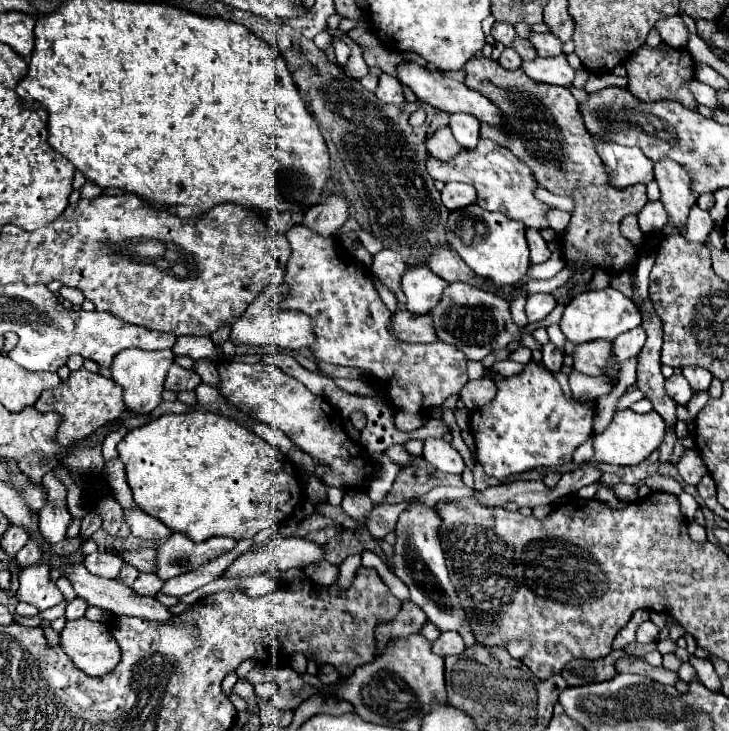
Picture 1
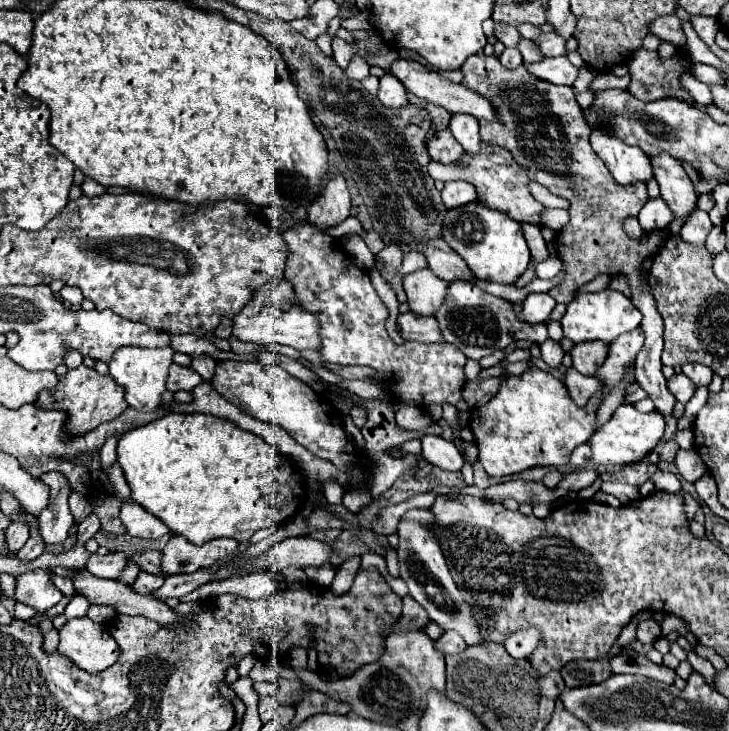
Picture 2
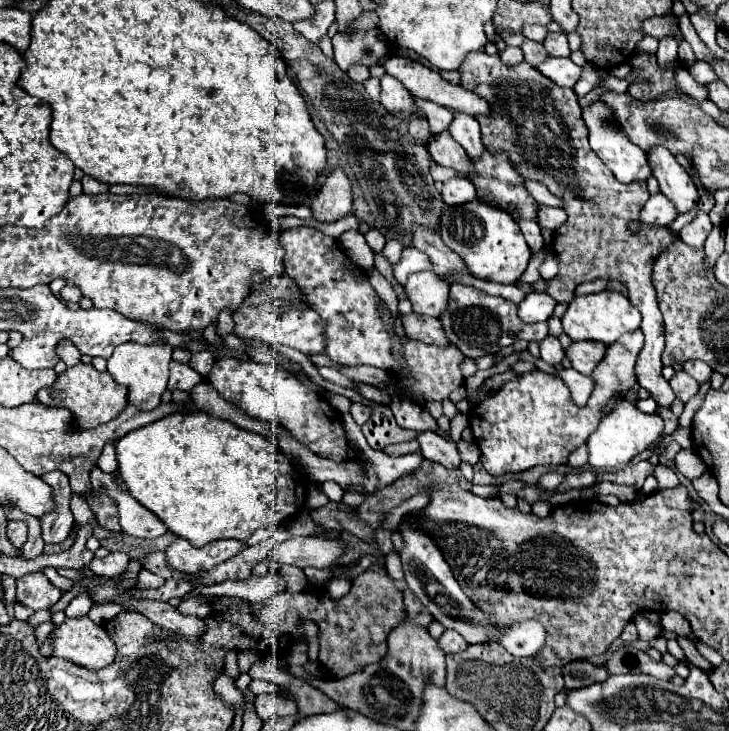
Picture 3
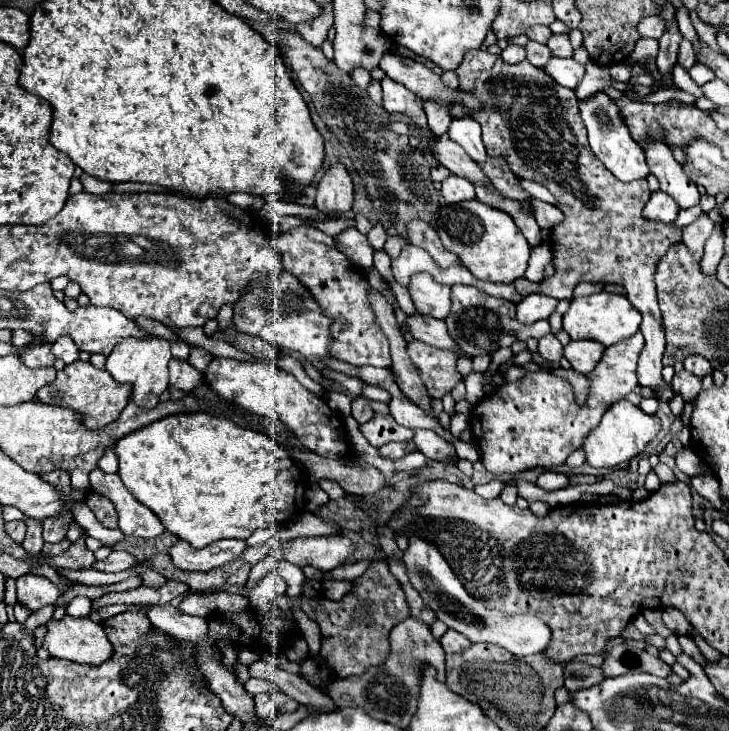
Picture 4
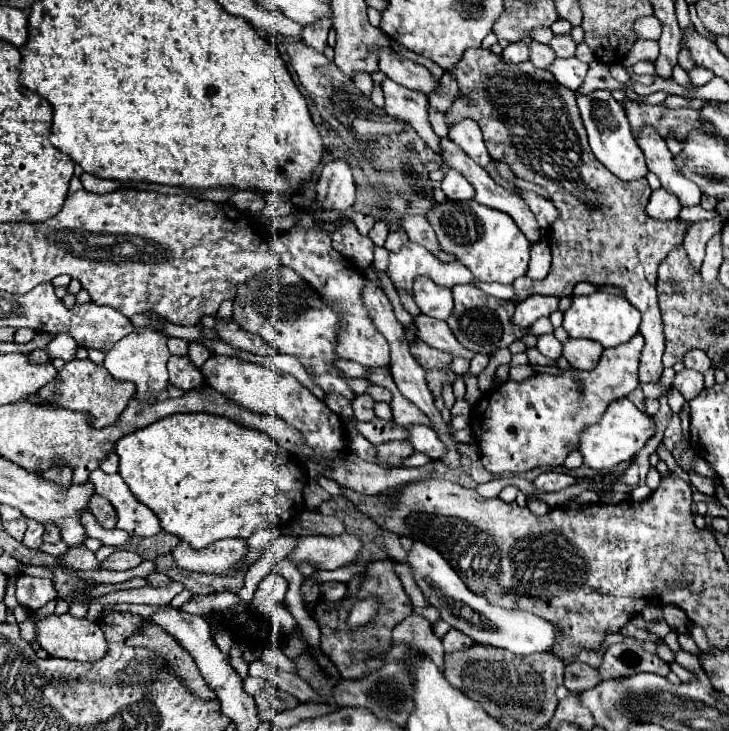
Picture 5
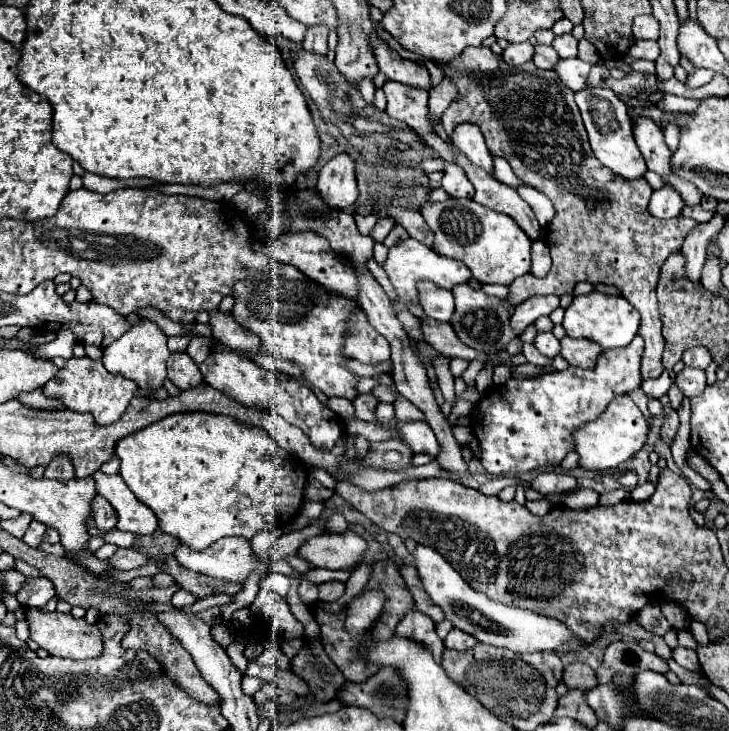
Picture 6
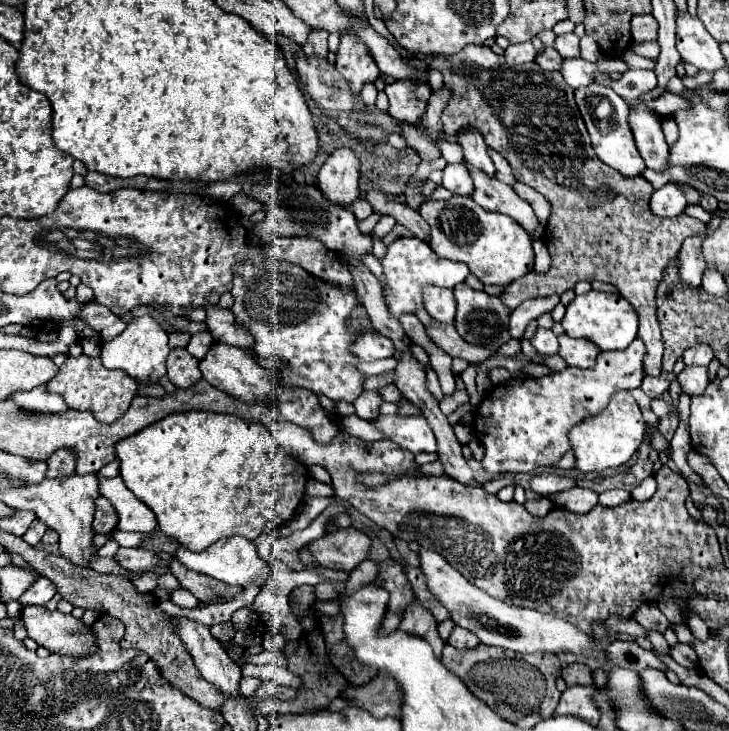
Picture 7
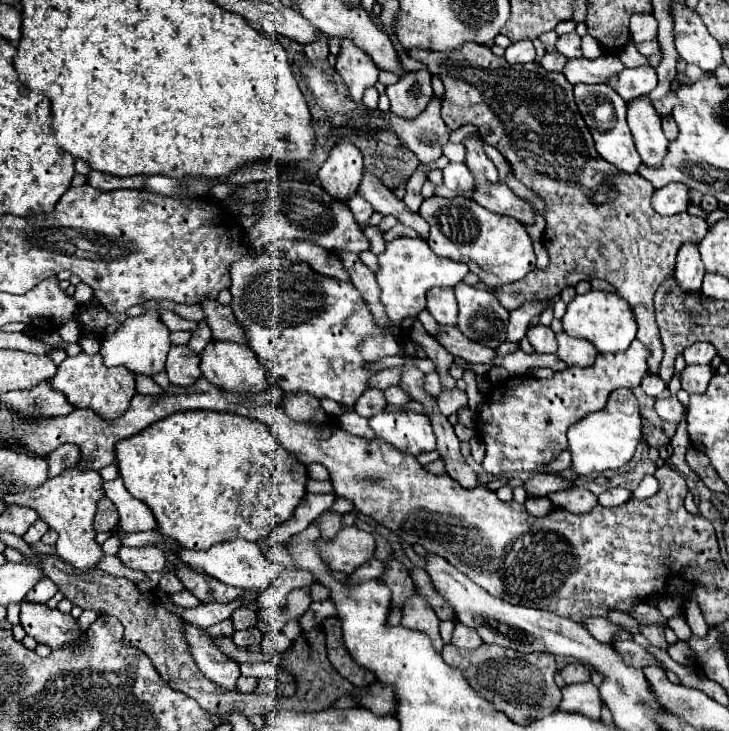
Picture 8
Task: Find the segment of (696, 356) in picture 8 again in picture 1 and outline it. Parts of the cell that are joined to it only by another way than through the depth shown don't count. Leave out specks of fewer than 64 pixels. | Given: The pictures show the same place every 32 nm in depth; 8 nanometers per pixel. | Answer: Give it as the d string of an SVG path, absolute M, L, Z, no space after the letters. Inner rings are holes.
M690 366L690 368L684 368L682 374L686 376L686 380L690 382L690 386L694 388L694 392L698 390L708 390L710 382L712 382L712 374L700 366Z

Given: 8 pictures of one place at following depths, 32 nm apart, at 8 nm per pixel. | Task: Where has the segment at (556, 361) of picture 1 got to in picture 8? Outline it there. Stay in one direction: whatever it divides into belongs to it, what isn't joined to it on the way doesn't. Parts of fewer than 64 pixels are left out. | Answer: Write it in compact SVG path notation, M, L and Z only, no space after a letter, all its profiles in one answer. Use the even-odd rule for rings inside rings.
M534 324L534 326L530 326L526 338L528 338L528 342L532 344L532 348L534 348L536 352L540 352L540 354L542 354L542 352L552 354L552 352L556 352L556 348L558 348L556 338L554 338L554 332L552 332L548 326L544 326L544 324Z

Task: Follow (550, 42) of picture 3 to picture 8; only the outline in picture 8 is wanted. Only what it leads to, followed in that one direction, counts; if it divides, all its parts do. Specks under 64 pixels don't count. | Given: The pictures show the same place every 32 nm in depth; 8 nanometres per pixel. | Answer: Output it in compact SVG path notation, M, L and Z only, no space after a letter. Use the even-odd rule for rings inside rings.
M570 32L570 34L562 34L558 38L558 44L556 44L556 50L568 58L582 58L582 40L576 32Z

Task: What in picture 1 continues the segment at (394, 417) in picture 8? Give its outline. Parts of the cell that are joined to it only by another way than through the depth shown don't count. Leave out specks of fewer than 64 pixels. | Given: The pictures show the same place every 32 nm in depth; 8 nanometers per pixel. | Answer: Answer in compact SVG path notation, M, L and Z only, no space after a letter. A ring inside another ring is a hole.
M426 438L424 440L424 454L422 454L432 466L436 466L442 472L448 474L462 474L464 460L458 454L456 448L452 448L450 442L444 438Z

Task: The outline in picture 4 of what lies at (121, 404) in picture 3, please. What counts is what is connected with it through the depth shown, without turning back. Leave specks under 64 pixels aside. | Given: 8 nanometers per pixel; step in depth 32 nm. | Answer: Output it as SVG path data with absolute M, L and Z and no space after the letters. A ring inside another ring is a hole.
M82 360L68 364L64 370L58 372L52 384L40 388L36 394L36 398L44 404L64 406L64 408L80 412L88 428L102 428L102 426L108 426L112 420L116 420L120 412L126 408L130 396L132 396L130 384L120 384L108 374L108 370L96 368L90 362L82 362Z

